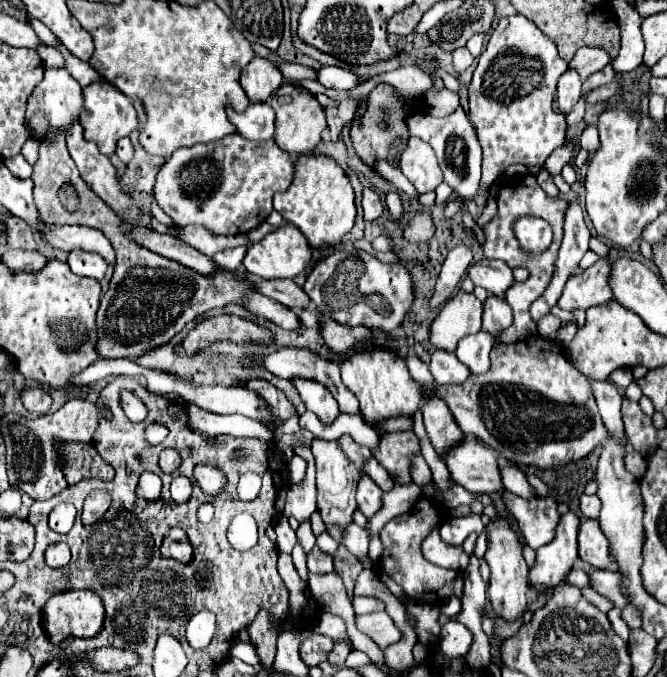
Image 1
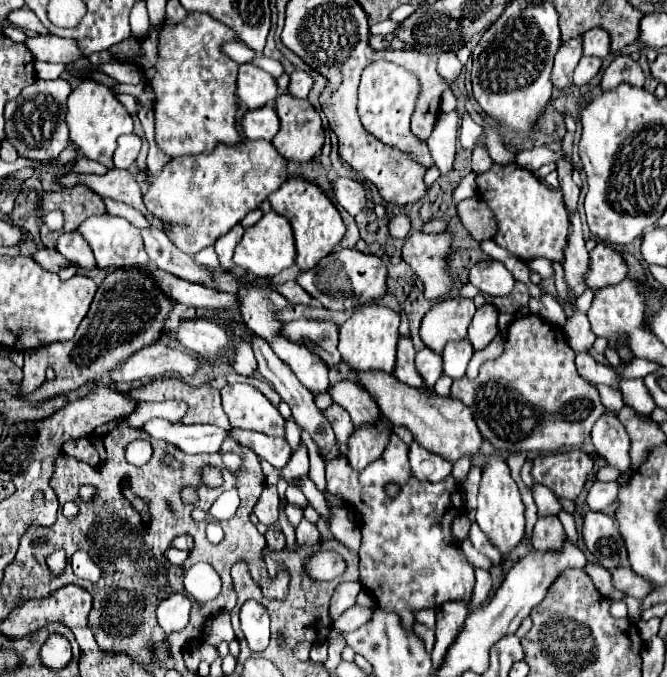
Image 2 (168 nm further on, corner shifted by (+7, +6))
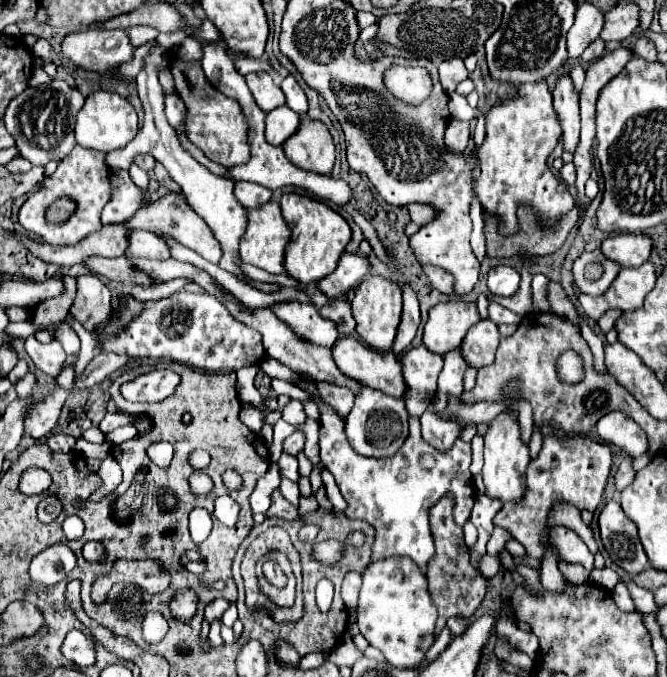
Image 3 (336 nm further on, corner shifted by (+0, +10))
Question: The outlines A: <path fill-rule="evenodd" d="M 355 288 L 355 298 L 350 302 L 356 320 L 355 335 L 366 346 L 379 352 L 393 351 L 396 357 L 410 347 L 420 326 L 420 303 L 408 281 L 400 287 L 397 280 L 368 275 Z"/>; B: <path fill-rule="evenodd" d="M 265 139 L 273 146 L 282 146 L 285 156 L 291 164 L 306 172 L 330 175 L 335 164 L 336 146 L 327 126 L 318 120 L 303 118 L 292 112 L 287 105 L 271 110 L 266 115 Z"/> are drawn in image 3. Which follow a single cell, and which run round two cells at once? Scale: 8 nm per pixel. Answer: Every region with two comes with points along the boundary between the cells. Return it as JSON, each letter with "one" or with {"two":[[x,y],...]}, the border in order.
{"A":{"two":[[402,287],[401,313],[391,346],[392,350]]},"B":{"two":[[303,118],[298,129],[281,145]]}}

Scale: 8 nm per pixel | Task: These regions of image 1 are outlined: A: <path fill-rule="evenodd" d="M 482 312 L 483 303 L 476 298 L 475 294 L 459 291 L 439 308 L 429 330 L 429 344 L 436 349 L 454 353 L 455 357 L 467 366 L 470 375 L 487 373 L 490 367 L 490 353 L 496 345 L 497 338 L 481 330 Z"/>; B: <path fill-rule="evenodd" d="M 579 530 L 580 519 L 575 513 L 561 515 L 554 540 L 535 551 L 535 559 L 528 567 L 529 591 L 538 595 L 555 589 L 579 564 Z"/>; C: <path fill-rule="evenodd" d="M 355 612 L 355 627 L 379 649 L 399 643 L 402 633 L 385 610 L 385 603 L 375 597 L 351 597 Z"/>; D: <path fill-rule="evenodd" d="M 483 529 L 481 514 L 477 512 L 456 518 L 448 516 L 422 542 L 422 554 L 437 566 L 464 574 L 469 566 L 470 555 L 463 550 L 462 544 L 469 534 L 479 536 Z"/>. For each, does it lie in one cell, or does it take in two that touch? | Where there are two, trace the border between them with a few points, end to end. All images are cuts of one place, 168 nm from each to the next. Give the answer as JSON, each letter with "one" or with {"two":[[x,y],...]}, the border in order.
{"A":{"two":[[481,330],[464,336],[457,343],[454,352]]},"B":"one","C":{"two":[[383,611],[379,610],[355,615]]},"D":{"two":[[439,526],[438,535],[444,541],[452,545],[461,546]]}}

